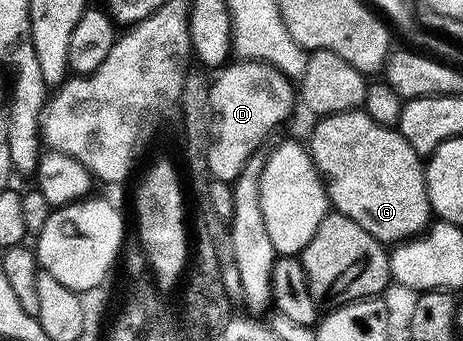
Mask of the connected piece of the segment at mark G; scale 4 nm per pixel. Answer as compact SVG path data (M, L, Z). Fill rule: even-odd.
M364 110L326 116L316 122L308 149L324 178L331 207L362 226L385 246L398 246L423 235L434 218L429 200L428 179L423 157L394 128L382 127Z

